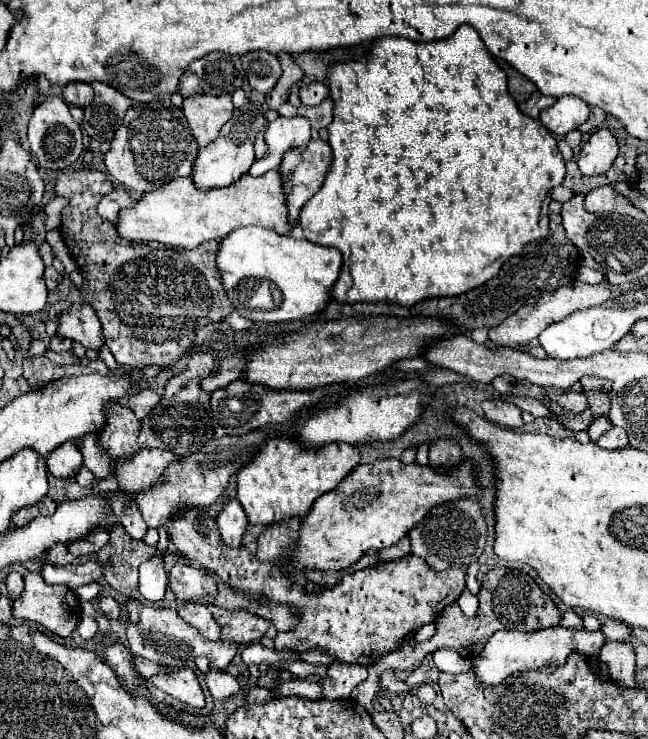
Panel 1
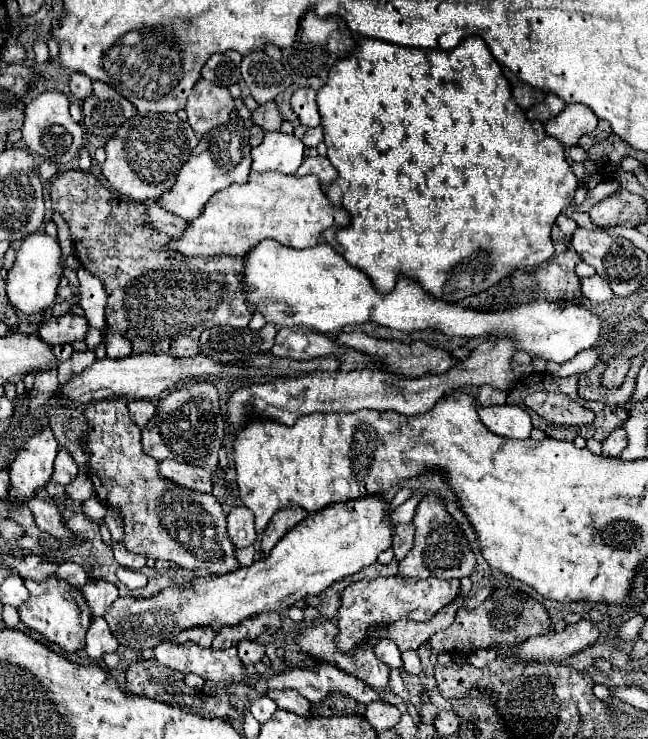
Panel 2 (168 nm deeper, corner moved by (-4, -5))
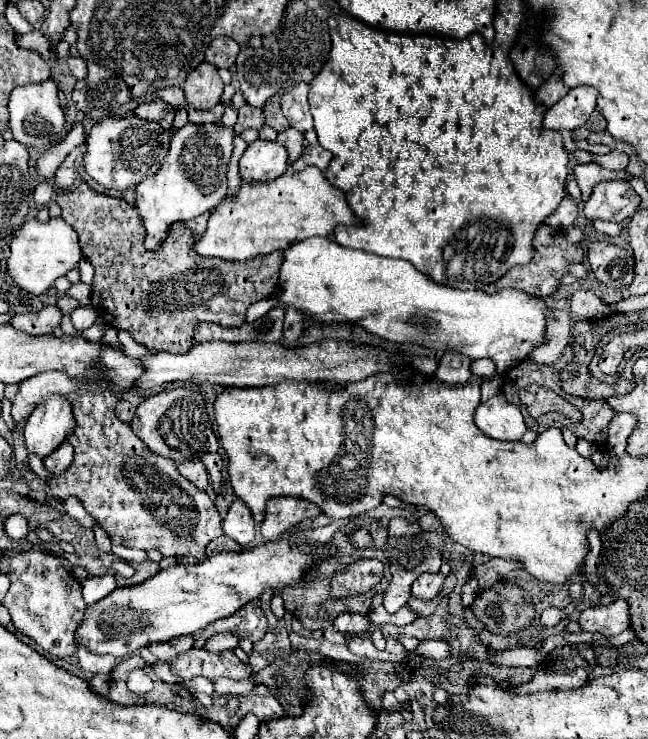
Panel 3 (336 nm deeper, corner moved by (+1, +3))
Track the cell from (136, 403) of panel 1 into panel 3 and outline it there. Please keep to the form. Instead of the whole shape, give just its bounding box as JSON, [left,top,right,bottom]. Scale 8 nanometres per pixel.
[115,400,137,422]

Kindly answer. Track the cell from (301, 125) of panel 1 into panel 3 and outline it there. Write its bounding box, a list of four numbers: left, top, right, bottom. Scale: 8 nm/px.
[239,140,289,180]

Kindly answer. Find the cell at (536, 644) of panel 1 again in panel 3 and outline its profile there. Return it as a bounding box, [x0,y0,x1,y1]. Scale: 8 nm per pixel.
[579,598,629,636]

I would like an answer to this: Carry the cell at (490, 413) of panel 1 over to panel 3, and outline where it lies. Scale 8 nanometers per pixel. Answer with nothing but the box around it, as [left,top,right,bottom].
[475,394,527,440]

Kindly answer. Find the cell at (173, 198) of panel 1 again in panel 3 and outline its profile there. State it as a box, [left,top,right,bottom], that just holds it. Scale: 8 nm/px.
[193,168,359,260]

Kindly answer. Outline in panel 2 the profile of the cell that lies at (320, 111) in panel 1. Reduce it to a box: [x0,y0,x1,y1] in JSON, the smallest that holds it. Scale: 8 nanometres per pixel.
[294,126,324,148]

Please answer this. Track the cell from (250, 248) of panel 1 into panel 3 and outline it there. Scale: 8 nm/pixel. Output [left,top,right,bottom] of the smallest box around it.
[275,236,553,374]

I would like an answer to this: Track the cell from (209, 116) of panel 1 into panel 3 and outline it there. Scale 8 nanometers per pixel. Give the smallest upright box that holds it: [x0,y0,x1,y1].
[183,62,223,110]

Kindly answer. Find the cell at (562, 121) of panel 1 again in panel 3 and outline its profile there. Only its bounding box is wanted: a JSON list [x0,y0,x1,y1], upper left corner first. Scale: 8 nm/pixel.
[543,86,597,130]

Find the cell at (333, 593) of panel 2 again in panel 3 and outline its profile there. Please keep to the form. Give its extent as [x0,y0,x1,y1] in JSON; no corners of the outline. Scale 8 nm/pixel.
[281,514,392,630]

